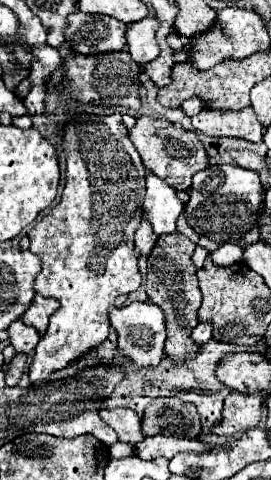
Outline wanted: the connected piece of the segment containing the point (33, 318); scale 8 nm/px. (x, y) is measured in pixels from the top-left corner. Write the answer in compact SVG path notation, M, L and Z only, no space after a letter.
M35 294L31 306L27 308L27 312L21 316L21 320L27 324L27 326L33 326L35 330L39 330L41 334L45 334L47 330L47 324L49 324L49 316L59 308L59 302L57 300L47 300L45 296L41 294Z

